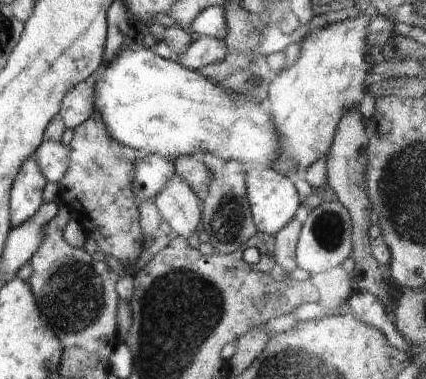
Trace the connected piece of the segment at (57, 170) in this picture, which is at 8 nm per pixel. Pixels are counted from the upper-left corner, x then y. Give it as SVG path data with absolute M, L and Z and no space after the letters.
M43 141L35 150L35 158L49 182L58 182L67 172L70 148L61 141Z

